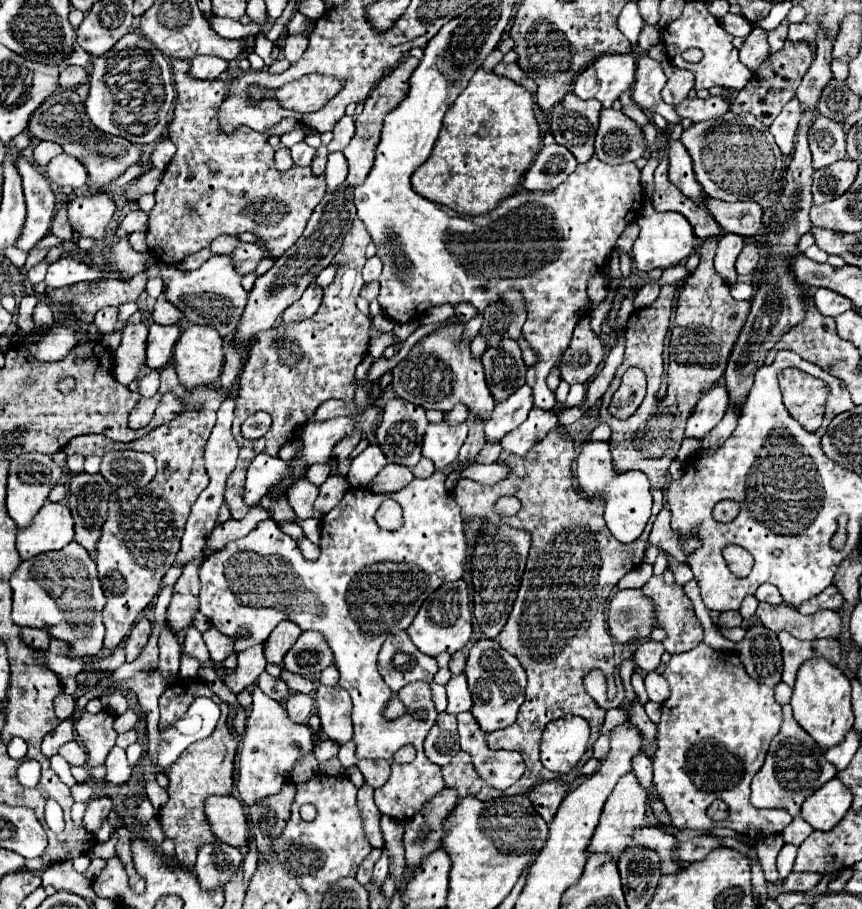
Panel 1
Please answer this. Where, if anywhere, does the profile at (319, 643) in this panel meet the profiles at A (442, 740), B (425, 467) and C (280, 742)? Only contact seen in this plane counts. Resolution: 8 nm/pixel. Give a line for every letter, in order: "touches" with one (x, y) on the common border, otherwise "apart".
A: apart
B: apart
C: apart

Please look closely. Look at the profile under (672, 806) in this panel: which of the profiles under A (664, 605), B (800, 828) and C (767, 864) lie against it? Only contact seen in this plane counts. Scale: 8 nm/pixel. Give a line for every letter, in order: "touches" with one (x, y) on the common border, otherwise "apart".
A: touches (688, 650)
B: touches (787, 825)
C: touches (769, 836)

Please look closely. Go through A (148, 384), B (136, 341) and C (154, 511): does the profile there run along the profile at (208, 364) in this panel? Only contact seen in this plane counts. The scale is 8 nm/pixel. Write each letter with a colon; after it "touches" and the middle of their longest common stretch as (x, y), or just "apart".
A: apart
B: apart
C: touches (184, 385)

